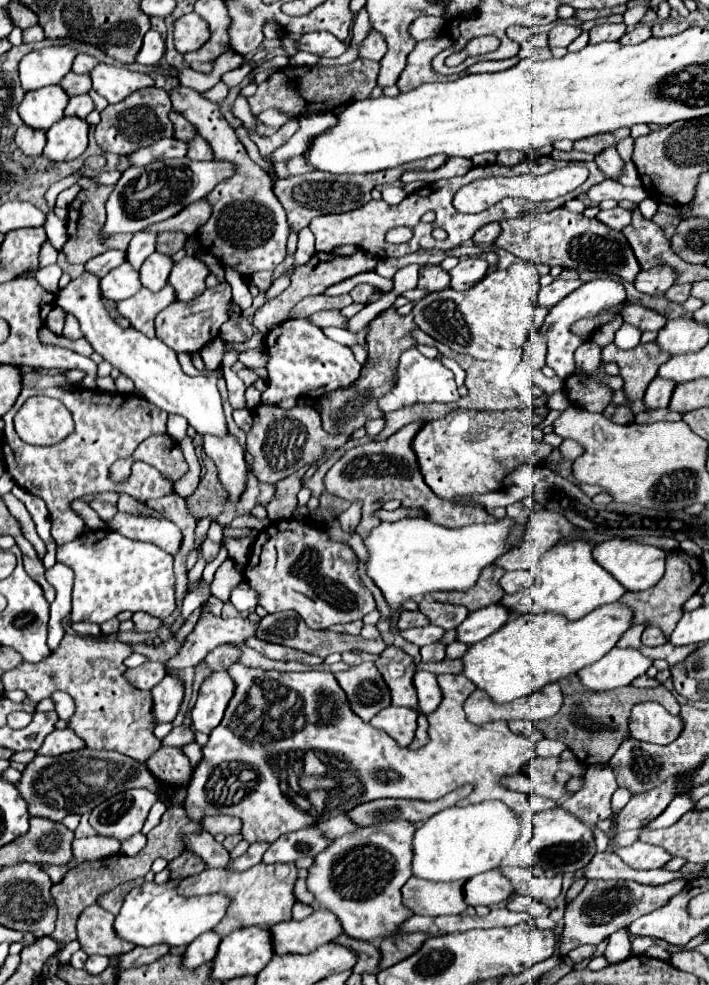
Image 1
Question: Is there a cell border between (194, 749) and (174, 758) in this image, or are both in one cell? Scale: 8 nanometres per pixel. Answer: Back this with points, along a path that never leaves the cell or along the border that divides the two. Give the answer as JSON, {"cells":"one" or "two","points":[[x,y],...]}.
{"cells":"two","points":[[182,748],[183,752],[189,757],[190,767],[192,769]]}

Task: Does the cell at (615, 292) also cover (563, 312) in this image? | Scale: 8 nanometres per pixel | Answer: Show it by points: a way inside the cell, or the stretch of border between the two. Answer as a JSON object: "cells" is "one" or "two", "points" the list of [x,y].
{"cells":"one","points":[[589,303]]}

